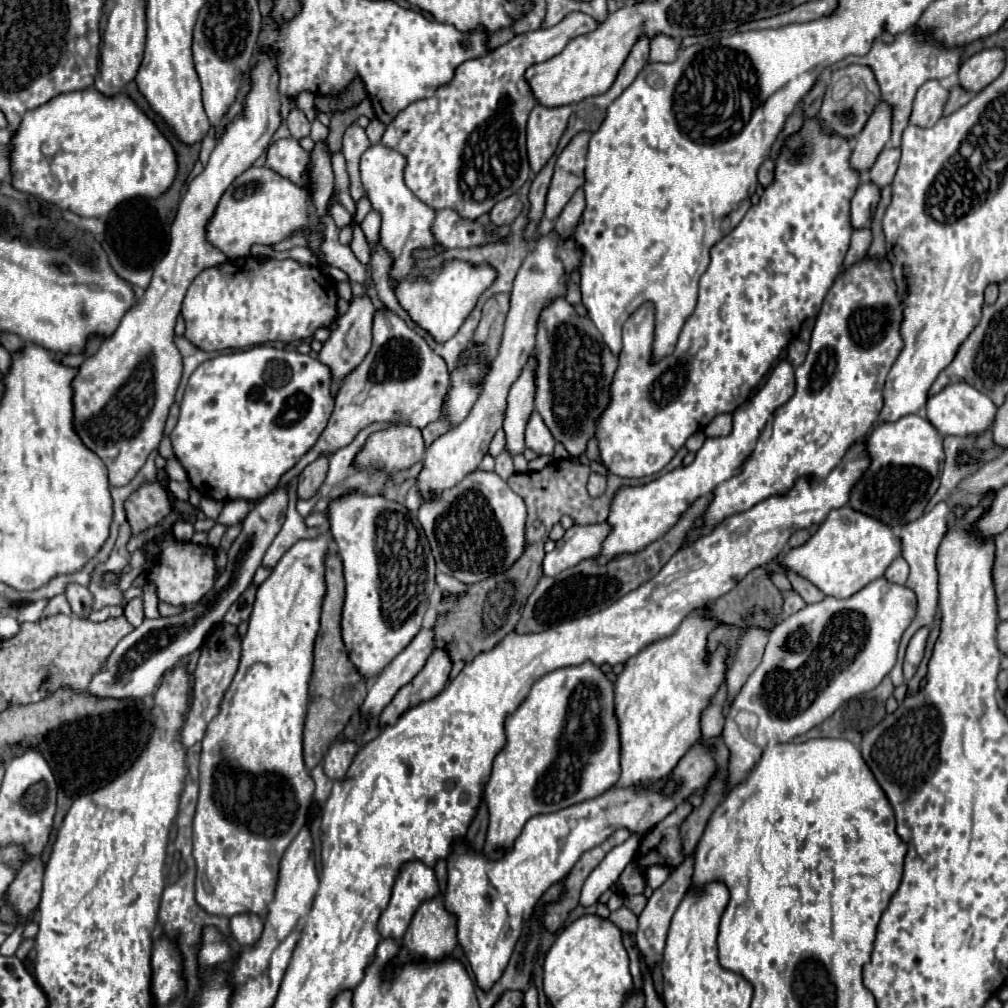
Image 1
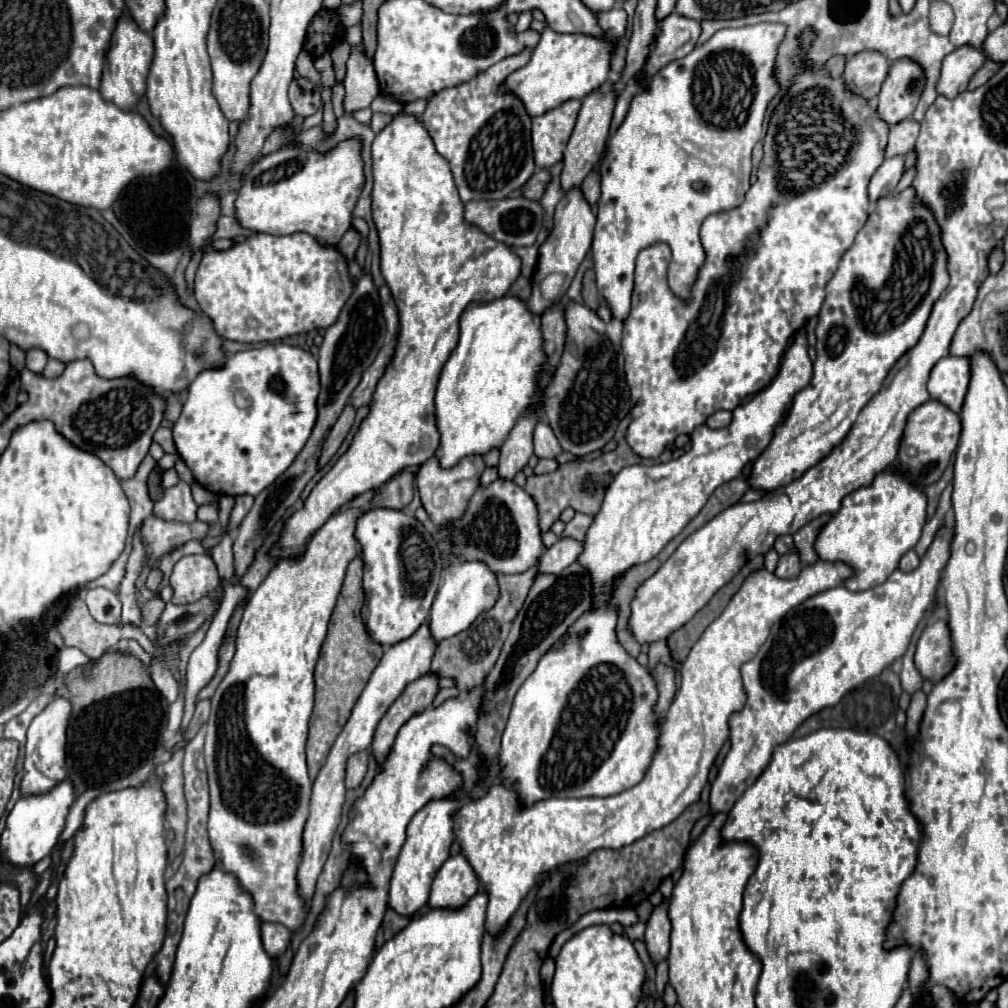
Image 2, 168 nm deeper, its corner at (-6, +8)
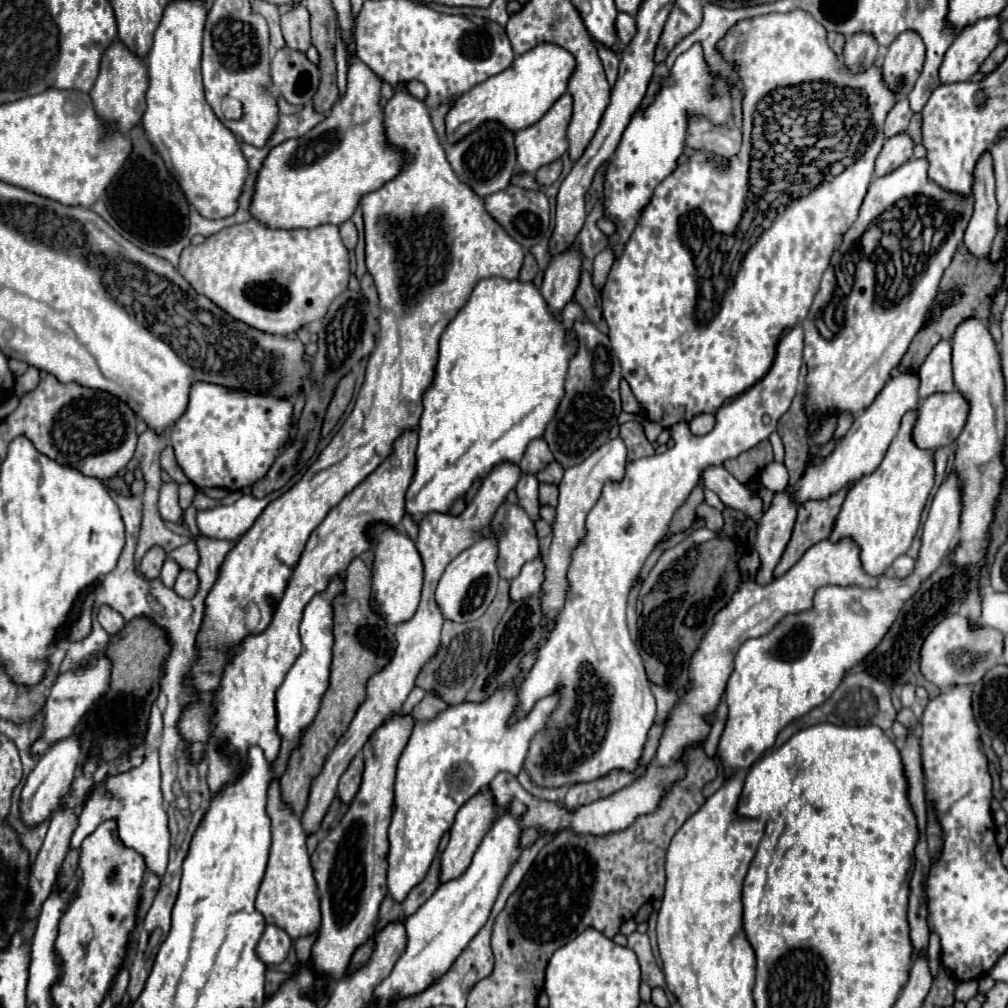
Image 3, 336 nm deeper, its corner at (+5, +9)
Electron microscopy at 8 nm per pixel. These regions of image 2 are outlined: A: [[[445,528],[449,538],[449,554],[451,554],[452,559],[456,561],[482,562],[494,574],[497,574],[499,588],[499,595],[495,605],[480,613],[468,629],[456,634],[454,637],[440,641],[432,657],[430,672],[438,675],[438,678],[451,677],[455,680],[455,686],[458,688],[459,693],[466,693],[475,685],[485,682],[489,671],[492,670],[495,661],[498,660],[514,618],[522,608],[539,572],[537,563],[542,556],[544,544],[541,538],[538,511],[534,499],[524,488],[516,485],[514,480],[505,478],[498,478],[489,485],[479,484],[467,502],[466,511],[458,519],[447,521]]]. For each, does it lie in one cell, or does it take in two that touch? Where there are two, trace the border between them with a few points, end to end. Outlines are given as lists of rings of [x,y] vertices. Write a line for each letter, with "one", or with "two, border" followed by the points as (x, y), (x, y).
A: two, border (536, 565), (531, 565), (521, 572), (497, 574)

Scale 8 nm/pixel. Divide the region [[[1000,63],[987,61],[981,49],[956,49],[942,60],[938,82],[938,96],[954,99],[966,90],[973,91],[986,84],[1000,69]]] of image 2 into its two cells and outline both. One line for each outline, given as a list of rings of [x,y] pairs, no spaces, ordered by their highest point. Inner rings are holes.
[[[956,49],[942,60],[938,82],[935,85],[938,96],[954,99],[968,88],[974,73],[984,65],[986,56],[981,49]]]
[[[994,61],[984,62],[984,65],[974,73],[974,76],[968,82],[967,90],[973,91],[974,89],[978,89],[981,85],[986,84],[986,82],[996,74],[1000,67],[1001,64],[994,63]]]

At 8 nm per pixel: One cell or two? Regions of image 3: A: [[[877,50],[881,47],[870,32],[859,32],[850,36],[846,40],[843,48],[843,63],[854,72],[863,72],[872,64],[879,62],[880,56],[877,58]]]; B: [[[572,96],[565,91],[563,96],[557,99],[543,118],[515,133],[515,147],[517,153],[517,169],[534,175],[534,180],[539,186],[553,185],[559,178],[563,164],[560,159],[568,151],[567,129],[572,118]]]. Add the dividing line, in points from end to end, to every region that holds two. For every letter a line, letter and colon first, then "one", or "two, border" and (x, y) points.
A: one
B: two, border (559, 160), (556, 159), (543, 165), (533, 174)

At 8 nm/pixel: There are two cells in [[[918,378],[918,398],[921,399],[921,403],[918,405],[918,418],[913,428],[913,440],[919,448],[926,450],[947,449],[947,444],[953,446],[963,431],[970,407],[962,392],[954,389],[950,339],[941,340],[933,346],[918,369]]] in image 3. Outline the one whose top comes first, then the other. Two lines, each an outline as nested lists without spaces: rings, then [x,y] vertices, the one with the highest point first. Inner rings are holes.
[[[950,339],[941,340],[933,346],[918,369],[918,378],[918,398],[921,400],[936,393],[952,392],[954,389],[954,375]]]
[[[953,389],[952,392],[941,392],[922,399],[918,405],[918,418],[913,428],[913,440],[919,448],[926,450],[939,448],[947,449],[947,444],[955,444],[955,441],[963,431],[969,415],[969,403],[962,392]]]

